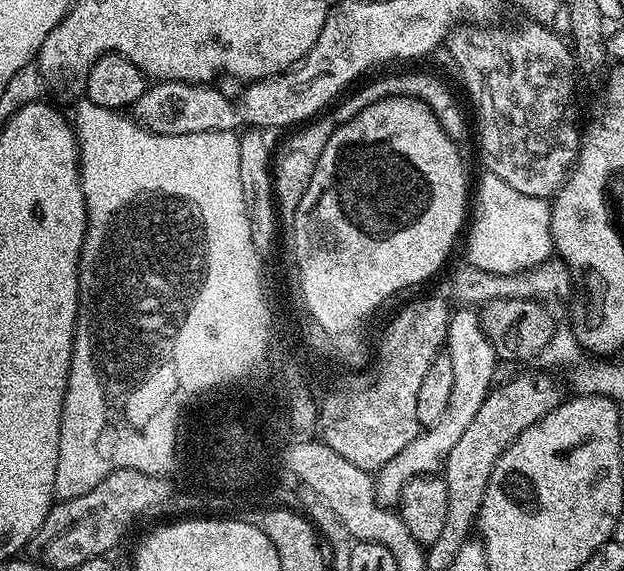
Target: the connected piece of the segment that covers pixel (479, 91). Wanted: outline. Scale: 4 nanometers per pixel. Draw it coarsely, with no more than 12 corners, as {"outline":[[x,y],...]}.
{"outline":[[448,33],[484,168],[555,197],[580,155],[569,41]]}

